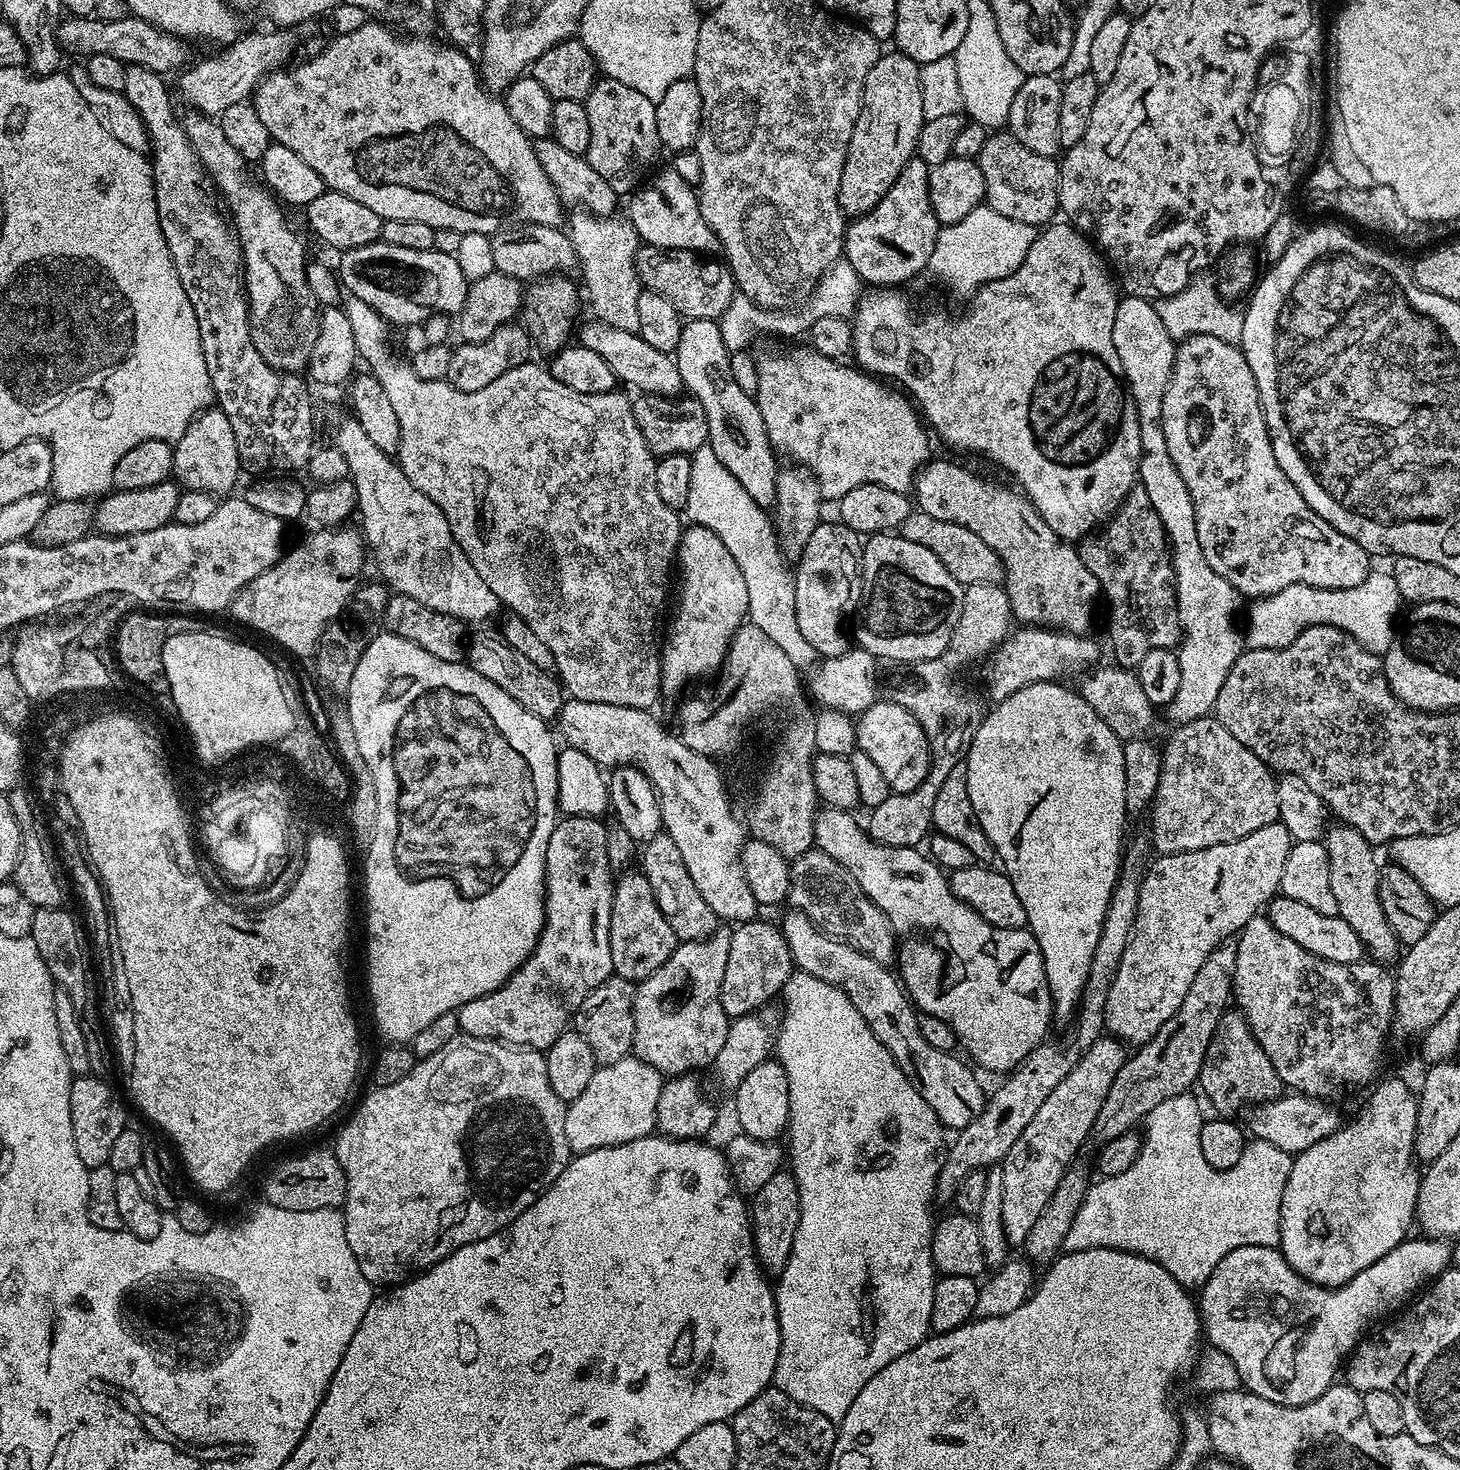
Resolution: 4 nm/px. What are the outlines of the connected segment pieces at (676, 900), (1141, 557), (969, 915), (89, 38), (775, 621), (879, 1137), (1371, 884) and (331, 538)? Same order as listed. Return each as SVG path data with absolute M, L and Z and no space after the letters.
M667 834L650 838L650 842L643 845L639 853L638 868L644 873L646 882L650 882L650 890L654 890L654 898L658 902L658 910L662 910L666 922L670 922L670 930L674 930L677 941L705 940L716 931L718 921L714 910L710 910L710 905L694 887L694 882L686 871L686 862L682 862L678 842L674 842L674 838Z
M1131 488L1103 527L1079 541L1078 551L1086 570L1098 578L1103 599L1108 599L1111 659L1119 667L1135 670L1150 650L1175 649L1179 645L1182 629L1176 609L1176 585L1172 583L1172 549L1144 488Z
M821 807L816 813L816 821L814 822L814 844L821 852L830 854L830 858L834 858L840 865L846 866L862 866L862 860L901 860L904 858L904 864L908 864L908 868L904 868L904 864L900 864L900 868L872 868L872 872L876 872L876 876L872 876L872 872L868 872L868 876L864 876L864 884L862 890L870 898L870 902L874 902L874 906L881 908L886 914L886 918L892 924L892 931L898 941L898 979L904 986L904 991L908 993L908 999L923 1015L933 1016L934 1018L942 1018L942 1022L946 1022L952 1027L952 1033L956 1035L956 1044L964 1047L966 1051L972 1055L971 1063L973 1065L981 1064L988 1072L1001 1072L1007 1074L1017 1067L1024 1059L1030 1055L1033 1050L1042 1043L1049 1035L1048 1023L1054 1016L1052 1006L1052 989L1046 982L1046 970L1044 969L1044 959L1038 950L1038 942L1028 931L1027 927L1022 928L999 928L990 922L986 922L986 918L978 915L969 904L962 902L952 893L952 886L949 877L946 875L945 869L939 868L933 860L927 855L918 854L916 848L891 848L885 844L880 844L876 840L871 840L867 831L855 820L852 812L843 812L837 808Z
M131 14L118 22L97 20L95 15L69 15L61 19L56 29L56 40L65 53L73 52L81 58L94 54L110 54L110 58L118 58L125 66L137 64L161 74L168 74L171 68L179 69L185 63L183 60L187 58L189 48L189 45L174 33L164 32L158 26L139 20Z
M708 443L691 453L690 498L686 516L692 524L710 530L722 538L722 546L734 554L734 562L740 571L742 592L746 597L746 616L751 624L758 626L788 655L790 662L797 666L817 663L814 646L806 642L802 630L798 630L798 610L796 609L796 581L789 561L780 552L776 541L776 529L769 513L746 494L742 482L722 466L718 454Z
M793 971L792 977L784 984L782 1001L784 1000L784 1017L778 1020L778 1031L774 1036L774 1056L786 1070L786 1082L790 1090L790 1114L786 1129L786 1140L789 1140L786 1152L792 1155L790 1171L798 1182L798 1198L800 1199L800 1217L798 1230L794 1234L794 1246L786 1266L778 1273L774 1291L776 1294L776 1313L780 1327L780 1349L778 1350L778 1366L772 1375L775 1387L780 1388L794 1402L806 1406L810 1410L818 1410L826 1418L839 1422L846 1418L846 1410L850 1410L854 1398L858 1398L862 1386L882 1370L882 1366L890 1366L894 1358L902 1358L916 1344L921 1344L930 1335L930 1306L934 1286L938 1279L936 1268L932 1264L932 1204L936 1195L936 1179L944 1165L946 1151L946 1129L940 1123L938 1114L926 1106L926 1098L914 1090L914 1086L902 1074L898 1062L874 1038L870 1026L866 1026L866 1018L858 1014L854 1002L846 998L846 994L836 984L824 982L822 978L814 978L814 974Z
M1337 823L1336 828L1329 827L1322 843L1328 852L1328 869L1330 870L1330 890L1334 890L1336 910L1339 916L1350 926L1354 926L1354 934L1364 944L1364 951L1373 961L1395 961L1398 956L1398 941L1394 930L1388 924L1386 914L1382 910L1382 902L1377 894L1380 885L1381 865L1376 864L1374 845L1356 828Z
M355 527L312 530L301 544L281 555L280 560L248 585L232 600L230 613L240 624L269 636L296 656L311 657L320 644L326 626L348 606L358 585L366 560L364 537Z

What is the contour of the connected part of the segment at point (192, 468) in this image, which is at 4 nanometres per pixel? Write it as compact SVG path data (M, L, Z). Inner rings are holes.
M209 406L202 412L197 412L196 417L190 422L190 426L182 434L180 440L175 441L172 450L172 476L175 483L184 490L200 490L217 498L224 498L228 492L240 480L242 467L238 456L237 443L234 440L233 427L226 418L226 414L217 406Z

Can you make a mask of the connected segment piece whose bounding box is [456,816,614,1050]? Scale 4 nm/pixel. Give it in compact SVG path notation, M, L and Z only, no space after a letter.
M564 816L557 819L550 846L546 848L544 876L544 928L530 958L498 990L466 1002L456 1012L460 1031L465 1036L487 1040L503 1040L505 1044L519 1044L522 1048L547 1050L569 1027L578 1006L602 982L613 975L610 962L610 914L614 869L606 854L609 825L594 816Z

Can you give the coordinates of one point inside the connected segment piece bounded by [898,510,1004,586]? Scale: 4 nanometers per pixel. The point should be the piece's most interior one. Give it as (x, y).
(972, 562)

